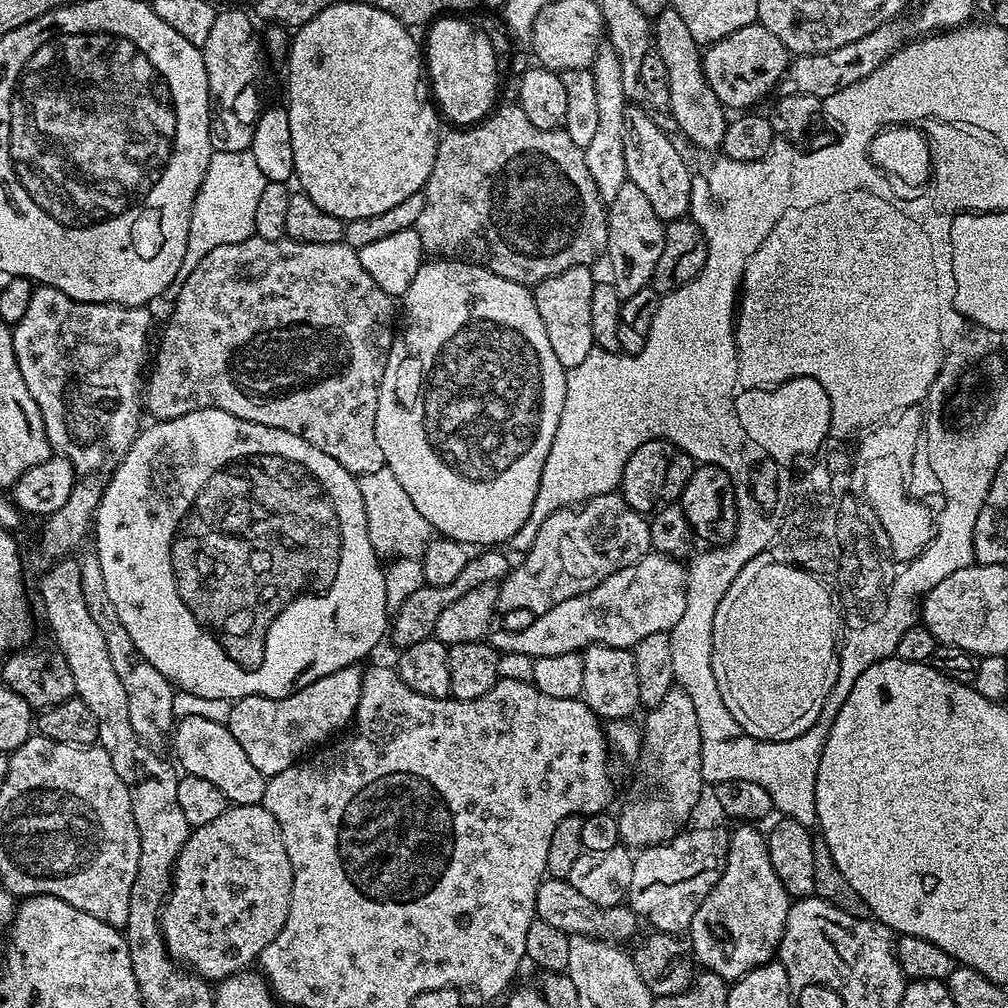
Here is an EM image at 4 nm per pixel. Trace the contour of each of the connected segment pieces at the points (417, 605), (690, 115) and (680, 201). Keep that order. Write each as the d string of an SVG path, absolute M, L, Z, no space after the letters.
M480 550L477 552L480 552L477 556L476 553L469 555L462 574L458 574L458 578L454 578L454 582L450 582L450 586L425 584L424 587L414 590L414 594L410 594L410 598L406 598L406 602L402 602L400 608L395 609L390 620L390 640L392 636L397 649L409 648L414 646L414 642L433 639L434 622L438 622L438 614L442 614L442 610L446 610L446 606L450 606L450 602L458 602L458 598L462 598L462 594L475 590L477 586L499 585L500 581L508 575L510 563L508 564L507 558L500 553L503 551Z
M666 7L655 17L652 39L654 51L662 54L662 62L666 62L666 70L670 73L670 116L676 119L681 134L690 143L700 148L719 149L723 145L730 116L706 82L701 45L697 44L694 34L690 34L676 8Z
M632 106L624 114L624 145L626 146L627 183L638 186L646 194L654 214L662 221L683 220L690 212L690 164L680 157L672 140L656 125L655 115L647 116L645 109Z

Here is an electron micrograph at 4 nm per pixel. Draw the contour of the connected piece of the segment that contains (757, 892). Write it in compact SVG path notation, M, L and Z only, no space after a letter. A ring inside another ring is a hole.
M744 822L731 829L724 872L698 906L690 929L691 955L726 982L741 980L750 970L769 963L779 953L786 926L790 897L774 874L765 833L756 828Z

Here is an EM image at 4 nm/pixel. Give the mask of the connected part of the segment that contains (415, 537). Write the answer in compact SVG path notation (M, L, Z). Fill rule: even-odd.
M387 466L379 468L374 474L359 477L362 490L362 506L366 506L366 526L370 534L370 546L381 558L419 558L424 547L433 539L434 530L418 514L414 502L410 502L406 490L402 490L398 478L394 478Z

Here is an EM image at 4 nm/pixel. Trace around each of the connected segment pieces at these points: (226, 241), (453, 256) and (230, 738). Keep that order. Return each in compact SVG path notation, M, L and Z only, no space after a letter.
M250 149L246 151L216 151L210 158L206 177L195 196L191 208L190 232L187 234L186 255L182 266L174 278L174 282L164 291L163 299L174 302L181 292L182 282L189 276L198 263L222 245L233 245L234 242L244 241L255 235L255 208L258 207L259 197L268 181L257 165Z
M501 103L487 118L471 125L461 127L456 132L445 131L440 137L440 145L434 158L434 166L430 170L430 178L422 189L424 194L424 209L416 223L418 238L422 238L425 253L432 258L446 260L463 260L465 264L476 264L479 268L490 270L502 278L515 284L535 286L546 278L554 278L554 274L562 274L562 270L570 270L579 264L595 265L595 260L605 255L608 246L608 210L606 201L600 197L598 186L590 176L590 166L586 166L583 148L574 146L570 134L560 128L542 130L526 118L519 103Z
M199 714L181 716L174 728L174 740L175 736L176 756L180 759L181 764L179 764L179 767L181 769L184 767L183 771L187 775L206 778L206 782L214 782L214 786L218 786L218 790L222 790L222 794L226 794L226 798L232 804L258 804L263 801L268 781L250 762L250 758L246 758L242 746L238 746L234 734L230 734L227 723L220 721L219 724L218 721L211 720L208 716L199 716Z

